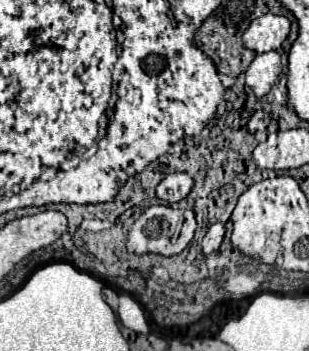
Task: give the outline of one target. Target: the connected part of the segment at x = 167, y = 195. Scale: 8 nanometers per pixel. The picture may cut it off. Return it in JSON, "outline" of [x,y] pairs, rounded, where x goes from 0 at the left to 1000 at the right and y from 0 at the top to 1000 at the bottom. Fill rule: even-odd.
{"outline":[[[553,493],[508,527],[508,561],[566,584],[612,556],[625,538],[625,510],[605,493]]]}

